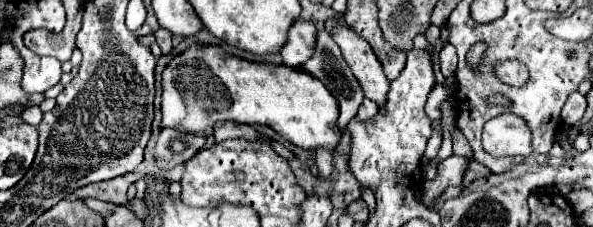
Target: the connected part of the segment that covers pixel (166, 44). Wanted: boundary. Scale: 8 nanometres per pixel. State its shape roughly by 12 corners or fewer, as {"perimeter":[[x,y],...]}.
{"perimeter":[[165,28],[155,32],[157,44],[163,54],[171,52],[171,32]]}

